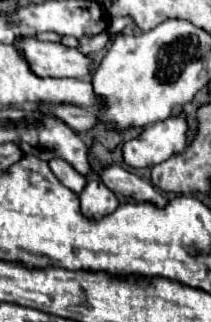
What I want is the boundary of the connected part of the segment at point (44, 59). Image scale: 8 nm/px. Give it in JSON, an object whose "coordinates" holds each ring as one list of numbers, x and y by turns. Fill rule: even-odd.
{"coordinates":[[22,37,16,47,28,57,32,71,38,77,88,79,92,75,92,59,62,43,42,43,34,37]]}

